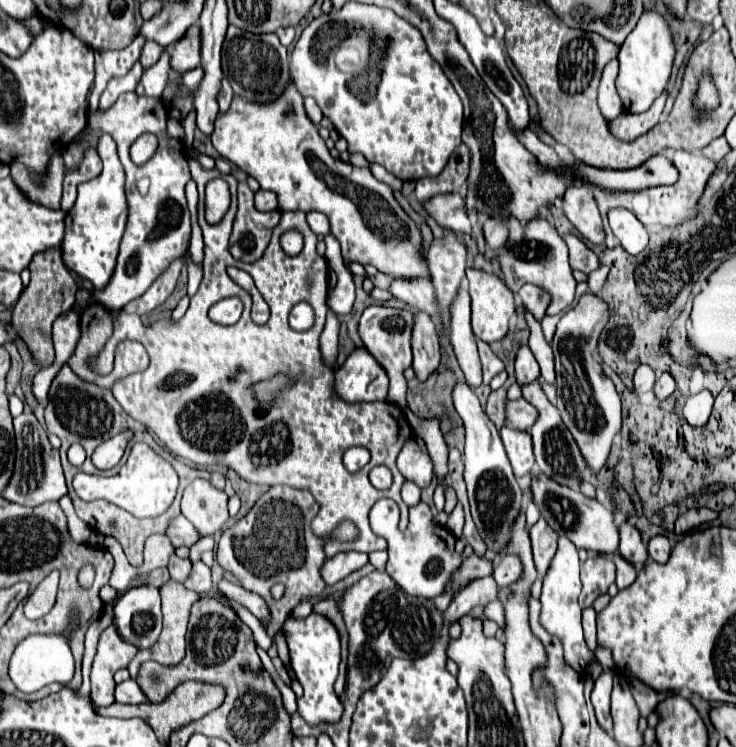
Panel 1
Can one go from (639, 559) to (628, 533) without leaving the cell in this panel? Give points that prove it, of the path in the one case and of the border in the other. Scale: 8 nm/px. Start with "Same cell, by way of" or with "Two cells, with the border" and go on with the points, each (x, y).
Same cell, by way of (639, 555), (629, 542)

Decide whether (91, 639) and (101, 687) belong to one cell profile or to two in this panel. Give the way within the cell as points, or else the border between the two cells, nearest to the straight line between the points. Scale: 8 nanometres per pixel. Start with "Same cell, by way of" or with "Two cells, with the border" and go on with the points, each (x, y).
Two cells, with the border (91, 696), (92, 683), (90, 674), (92, 672), (92, 664), (94, 663), (94, 656), (98, 652), (98, 640), (100, 640), (101, 631), (107, 627)

